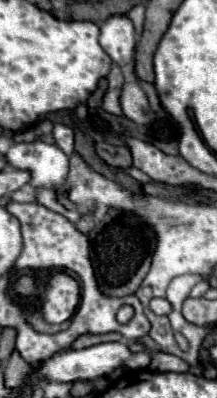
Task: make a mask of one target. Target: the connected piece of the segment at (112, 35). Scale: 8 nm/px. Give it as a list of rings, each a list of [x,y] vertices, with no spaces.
[[[112,16],[102,24],[100,32],[100,44],[106,50],[106,54],[118,64],[126,66],[132,62],[134,56],[134,26],[126,16]]]

